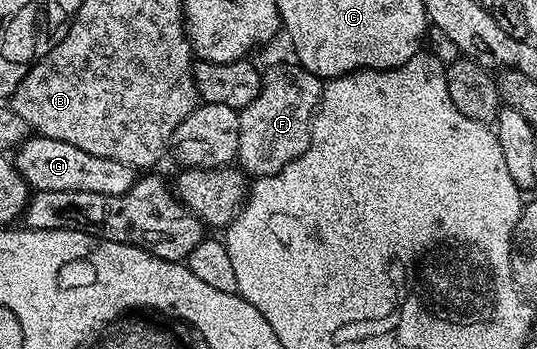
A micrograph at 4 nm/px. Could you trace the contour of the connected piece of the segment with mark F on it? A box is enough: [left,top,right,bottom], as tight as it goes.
[237,63,324,179]

